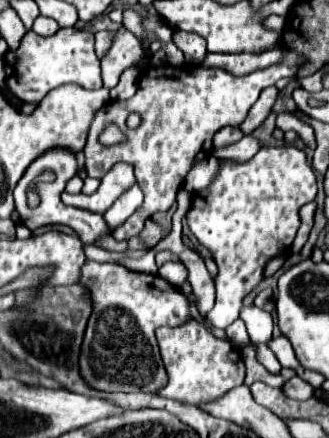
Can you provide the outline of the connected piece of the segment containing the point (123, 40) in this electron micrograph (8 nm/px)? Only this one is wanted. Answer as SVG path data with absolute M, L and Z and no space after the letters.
M119 27L111 49L101 59L103 87L113 89L117 85L123 69L133 67L133 65L141 65L143 61L145 61L145 51L141 47L141 41L133 33Z

